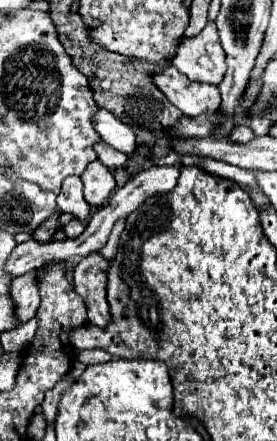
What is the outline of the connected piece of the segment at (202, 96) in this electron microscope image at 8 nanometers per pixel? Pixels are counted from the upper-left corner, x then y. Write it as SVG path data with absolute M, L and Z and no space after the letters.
M168 65L162 73L156 73L154 83L164 91L168 101L172 101L186 117L212 115L220 109L218 87L190 81L172 65Z

